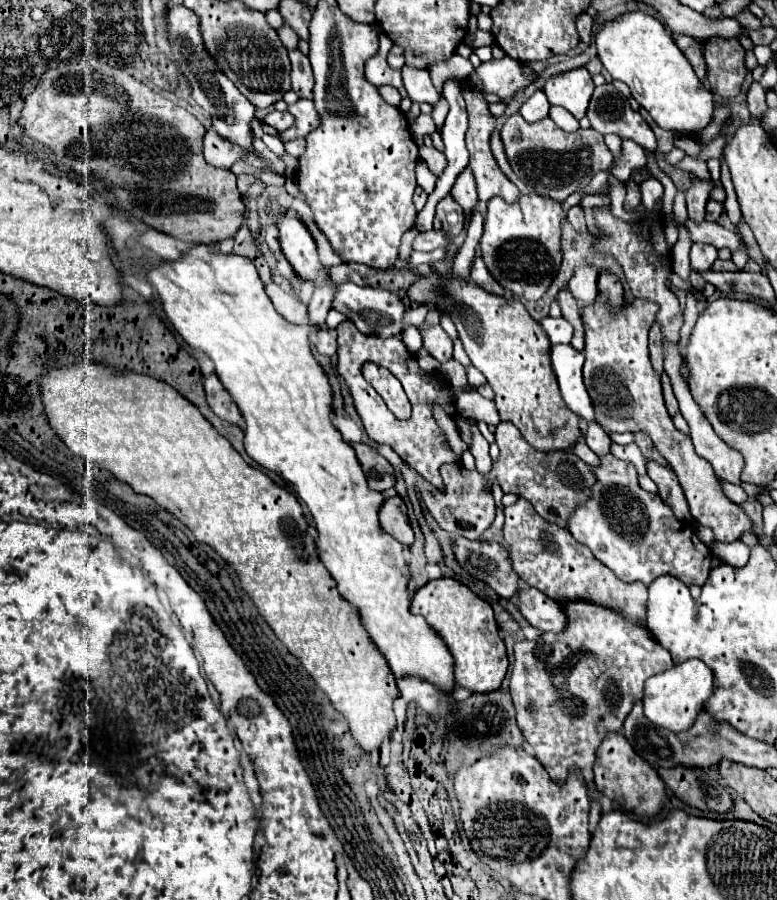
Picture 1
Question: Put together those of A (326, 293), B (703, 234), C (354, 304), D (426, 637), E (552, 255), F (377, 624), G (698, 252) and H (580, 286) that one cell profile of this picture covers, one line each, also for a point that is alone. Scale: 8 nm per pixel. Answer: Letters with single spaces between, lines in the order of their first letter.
A
B
C
D F
E
G
H

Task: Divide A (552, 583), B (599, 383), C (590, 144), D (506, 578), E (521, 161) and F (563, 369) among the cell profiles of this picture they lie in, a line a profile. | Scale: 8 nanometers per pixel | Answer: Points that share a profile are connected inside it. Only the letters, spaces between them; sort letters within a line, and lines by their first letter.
A
B
C E
D
F

